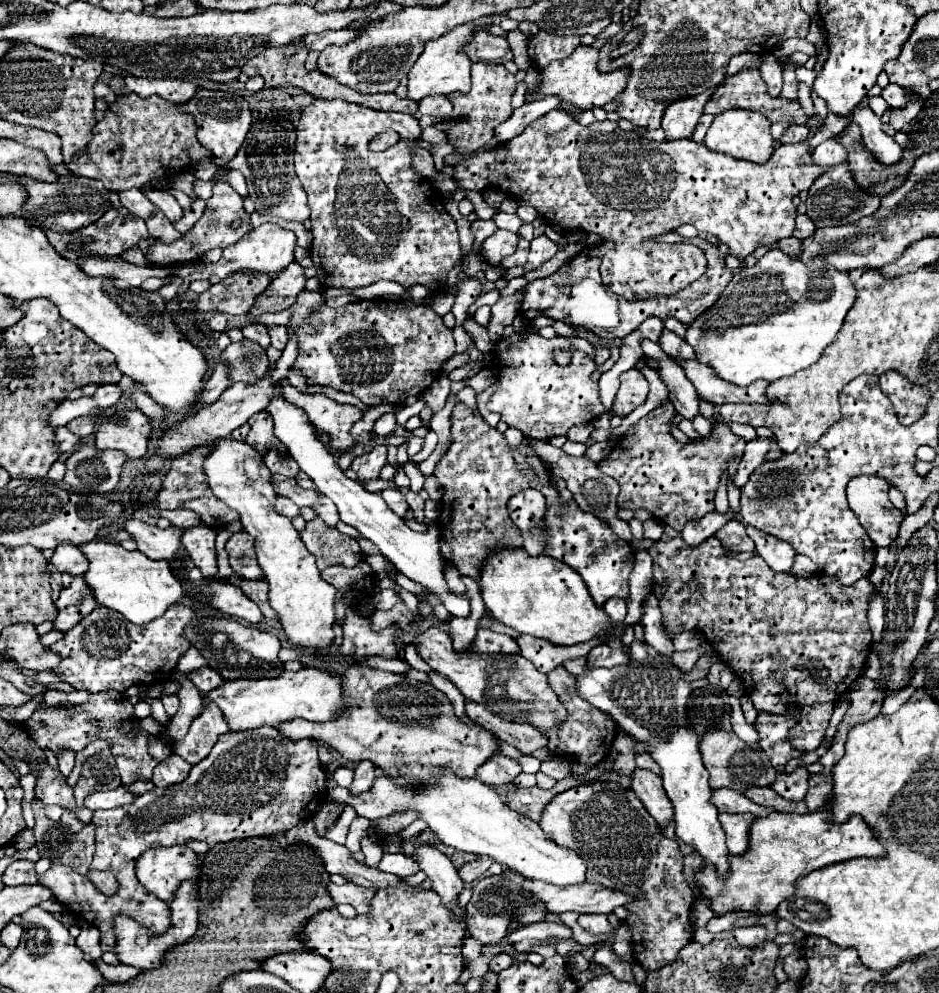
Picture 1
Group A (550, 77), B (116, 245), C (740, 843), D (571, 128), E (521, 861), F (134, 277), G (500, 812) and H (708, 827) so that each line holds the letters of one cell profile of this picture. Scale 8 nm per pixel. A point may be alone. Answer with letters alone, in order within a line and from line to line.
A
B
C
D
E G
F
H

